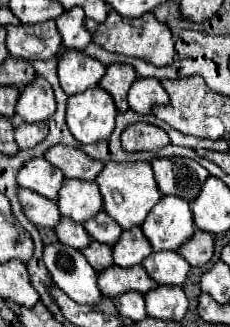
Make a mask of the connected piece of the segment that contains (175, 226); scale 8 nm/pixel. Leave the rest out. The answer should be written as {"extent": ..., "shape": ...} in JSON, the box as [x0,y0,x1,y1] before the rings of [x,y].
{"extent":[141,195,195,251],"shape":[[[163,195],[141,225],[153,251],[177,251],[195,235],[193,215],[185,199]]]}

